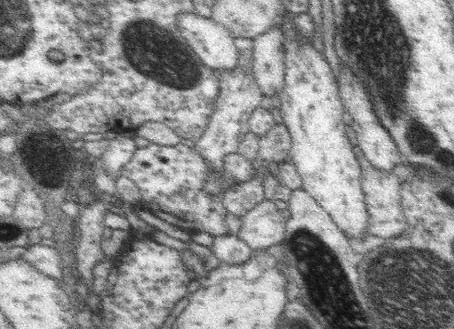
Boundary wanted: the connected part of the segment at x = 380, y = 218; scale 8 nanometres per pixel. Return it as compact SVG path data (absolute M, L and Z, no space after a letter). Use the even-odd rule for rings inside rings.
M359 147L354 148L361 165L362 192L368 211L370 234L392 238L404 232L406 219L402 213L400 224L400 179L392 172L380 171L360 157Z

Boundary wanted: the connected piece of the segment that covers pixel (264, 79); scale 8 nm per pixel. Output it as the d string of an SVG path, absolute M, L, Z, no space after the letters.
M276 24L253 42L252 54L248 59L252 60L252 73L256 83L264 96L278 96L285 83L285 34Z

